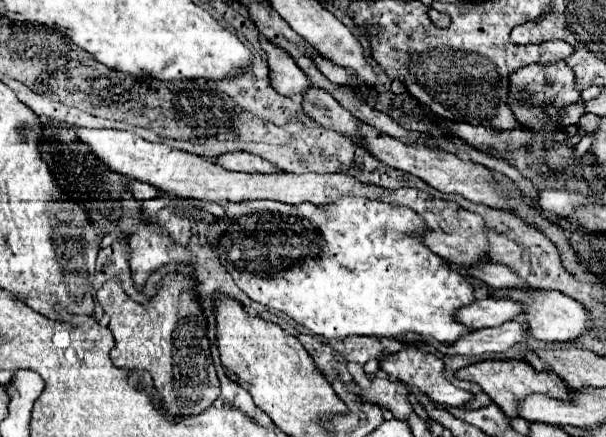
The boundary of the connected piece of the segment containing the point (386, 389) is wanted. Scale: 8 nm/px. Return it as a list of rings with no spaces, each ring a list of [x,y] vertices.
[[[379,377],[379,379],[373,379],[371,389],[361,389],[357,383],[351,383],[351,389],[355,393],[359,393],[363,399],[367,399],[369,403],[387,407],[401,421],[405,421],[405,419],[409,421],[415,415],[411,403],[409,403],[411,389],[399,381]]]

